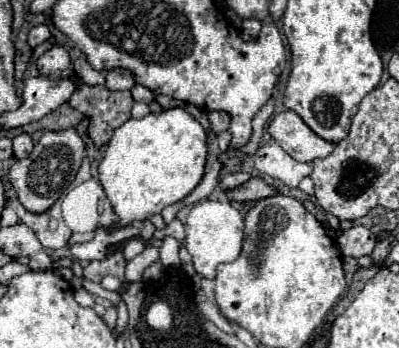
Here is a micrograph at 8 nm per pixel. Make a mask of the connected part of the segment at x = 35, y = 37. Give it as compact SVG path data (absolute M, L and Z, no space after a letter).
M36 25L36 27L32 27L30 33L28 33L28 45L30 45L32 49L38 47L40 43L48 41L48 39L50 39L50 31L48 31L46 25Z

